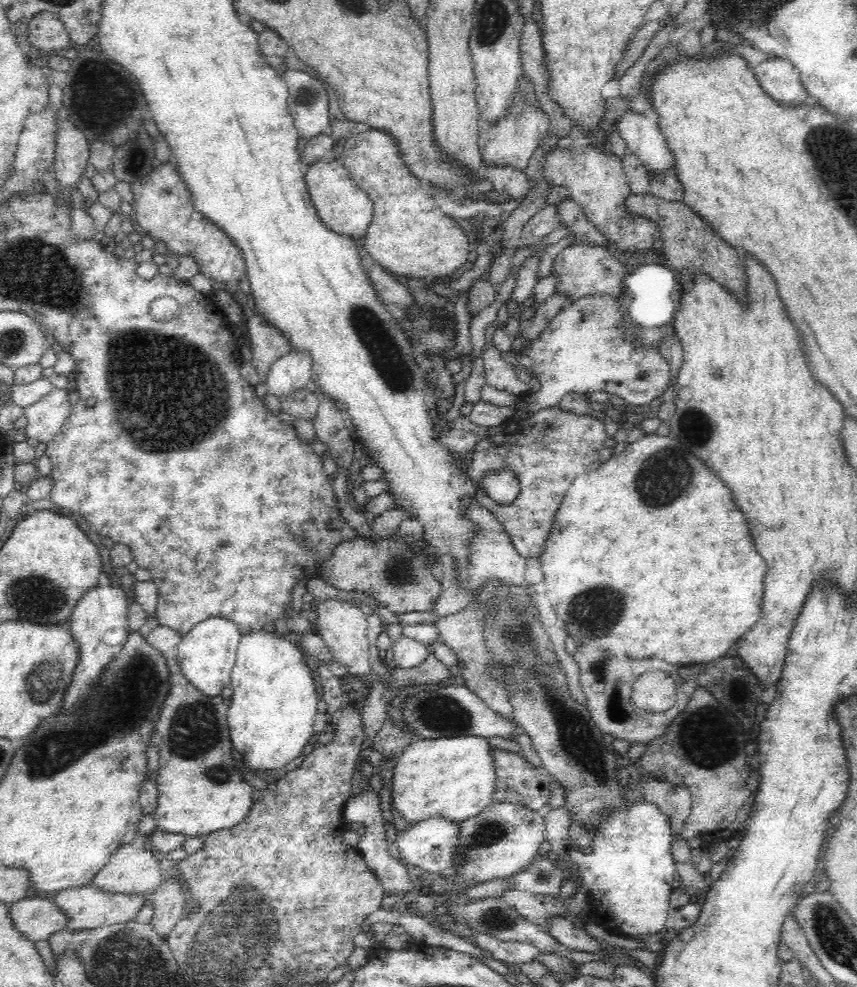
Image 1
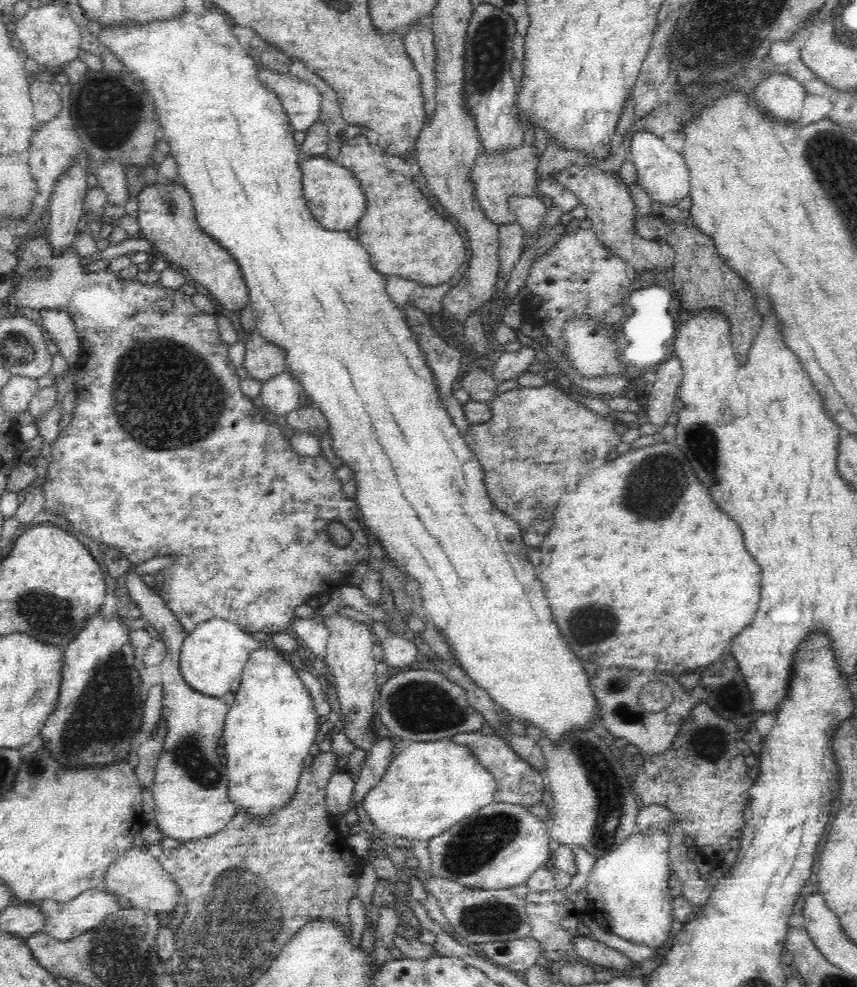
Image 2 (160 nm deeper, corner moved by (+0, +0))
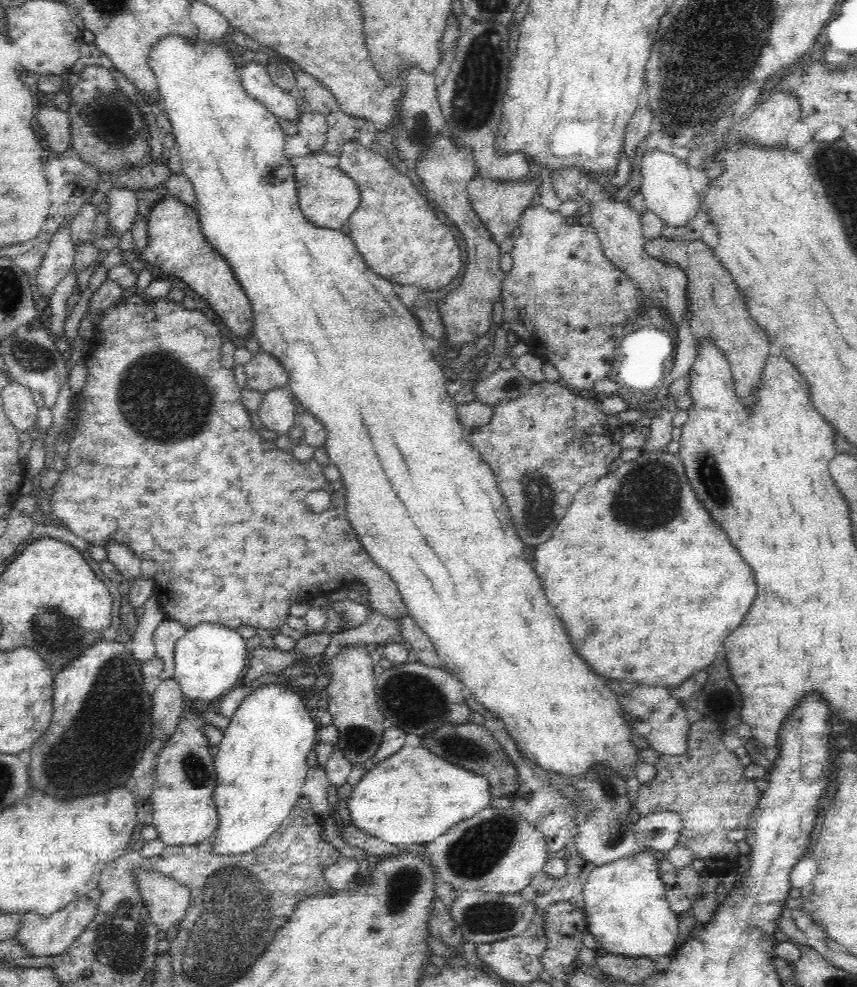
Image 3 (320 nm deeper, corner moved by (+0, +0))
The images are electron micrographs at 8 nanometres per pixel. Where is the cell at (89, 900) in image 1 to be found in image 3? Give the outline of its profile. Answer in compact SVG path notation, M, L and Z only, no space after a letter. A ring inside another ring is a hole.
M82 895L80 898L69 902L64 908L50 914L40 914L38 911L28 911L22 915L22 924L18 928L18 934L14 939L22 942L22 945L34 953L34 955L60 954L75 941L81 932L92 922L98 914L98 902L91 900L90 896Z

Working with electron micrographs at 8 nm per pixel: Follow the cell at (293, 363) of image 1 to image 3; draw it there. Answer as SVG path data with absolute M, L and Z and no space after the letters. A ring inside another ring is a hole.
M288 382L280 388L262 393L262 402L257 410L266 434L276 437L286 434L296 416L295 398Z

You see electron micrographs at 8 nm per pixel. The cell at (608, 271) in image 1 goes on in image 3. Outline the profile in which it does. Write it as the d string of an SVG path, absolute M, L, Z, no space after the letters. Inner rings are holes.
M539 205L521 210L519 227L520 237L514 240L510 253L514 264L510 272L506 272L500 296L504 320L530 353L554 365L563 385L593 391L594 384L612 370L612 362L620 354L619 343L638 317L638 288L604 255L591 224L569 225L559 211L550 211Z

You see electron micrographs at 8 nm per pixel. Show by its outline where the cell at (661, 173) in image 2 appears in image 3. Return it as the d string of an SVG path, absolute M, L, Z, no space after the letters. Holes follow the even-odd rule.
M646 150L640 162L641 193L646 208L668 225L682 226L700 210L700 200L690 183L688 165L682 159L660 150Z

